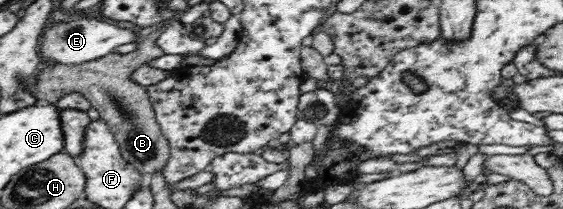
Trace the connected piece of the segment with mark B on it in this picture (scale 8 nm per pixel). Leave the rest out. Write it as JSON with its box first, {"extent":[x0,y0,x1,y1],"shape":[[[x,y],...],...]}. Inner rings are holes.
{"extent":[29,30,170,178],"shape":[[[160,30],[152,31],[143,41],[137,44],[137,49],[126,55],[118,55],[113,52],[95,60],[87,61],[79,65],[52,65],[38,77],[37,83],[29,90],[41,100],[41,102],[55,105],[59,96],[67,92],[79,92],[90,101],[109,126],[119,146],[122,158],[135,171],[143,177],[149,178],[155,172],[163,172],[167,167],[170,157],[170,145],[163,135],[155,112],[148,100],[145,87],[137,85],[129,79],[129,74],[149,59],[163,56],[166,51],[157,44]]]}

